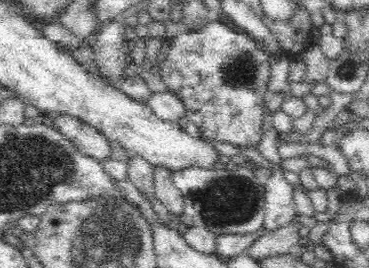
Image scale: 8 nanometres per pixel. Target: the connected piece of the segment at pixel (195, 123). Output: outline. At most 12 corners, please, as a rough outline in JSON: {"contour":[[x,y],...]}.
{"contour":[[210,21],[160,76],[207,141],[256,148],[272,58]]}

